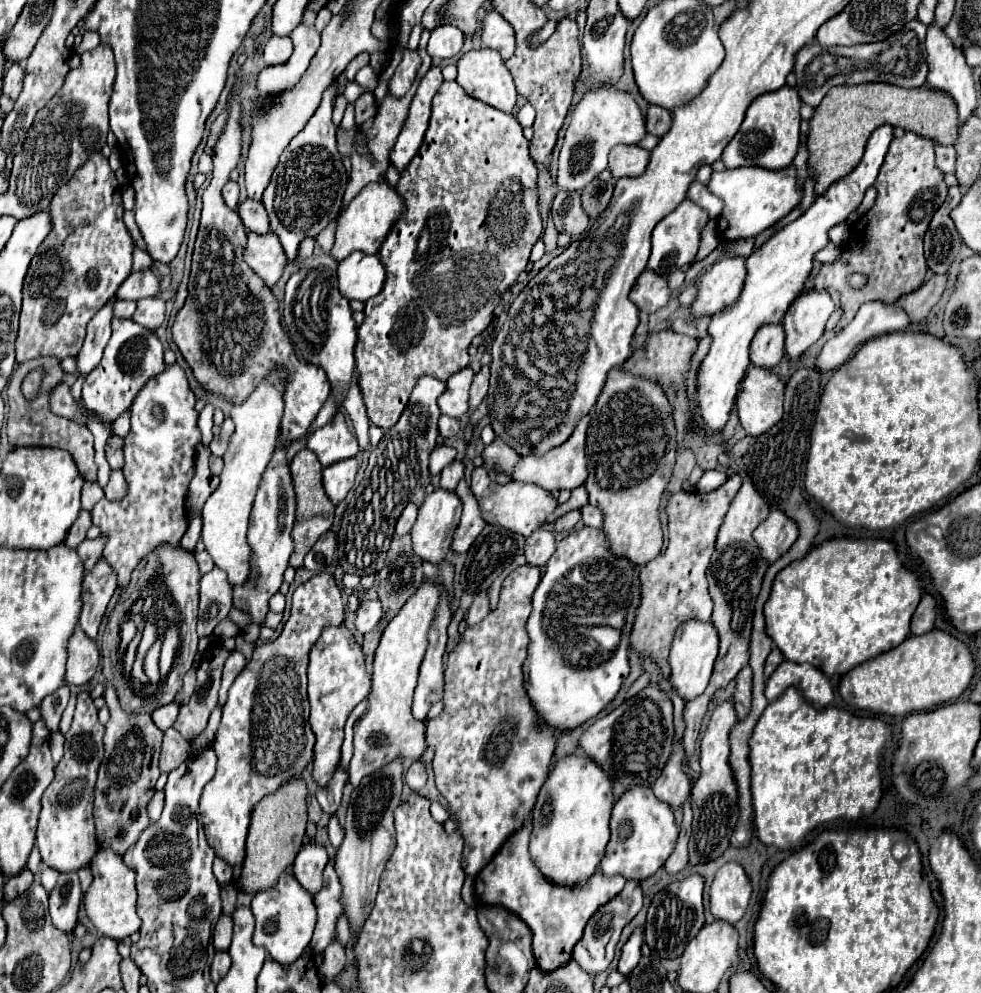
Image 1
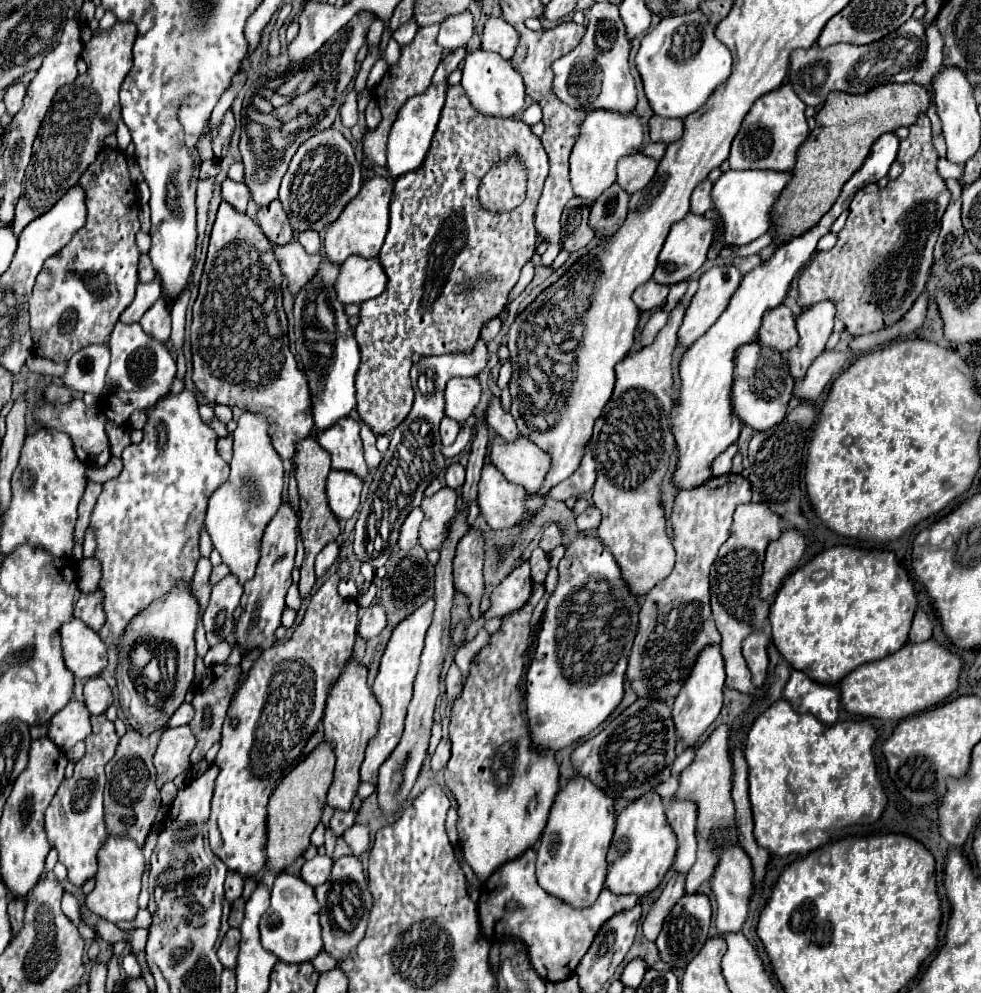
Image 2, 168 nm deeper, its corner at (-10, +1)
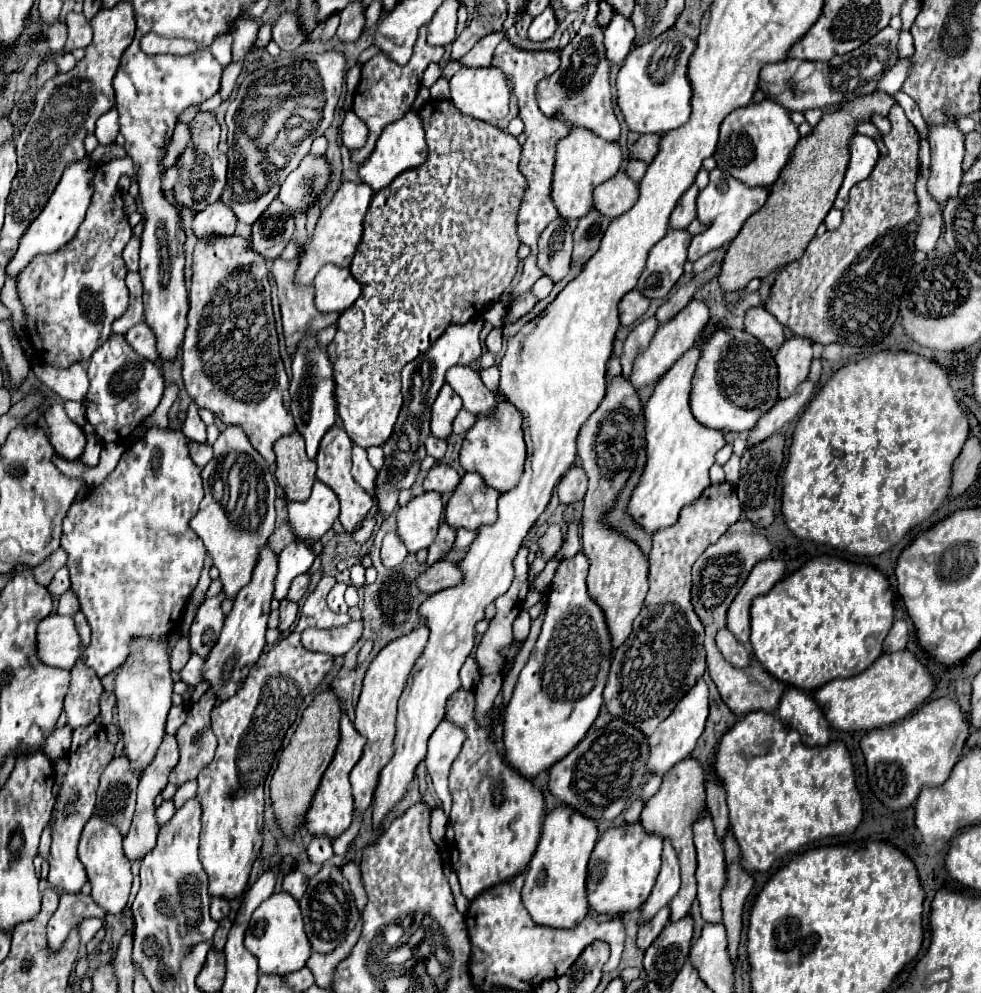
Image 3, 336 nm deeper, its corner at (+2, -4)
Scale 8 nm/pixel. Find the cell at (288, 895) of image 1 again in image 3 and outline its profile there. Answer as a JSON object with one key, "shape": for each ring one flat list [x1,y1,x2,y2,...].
{"shape":[[272,893,252,915,246,929,244,947,258,959,260,973,288,975,302,969,310,957,310,943,304,931,304,919,298,901,288,893]]}

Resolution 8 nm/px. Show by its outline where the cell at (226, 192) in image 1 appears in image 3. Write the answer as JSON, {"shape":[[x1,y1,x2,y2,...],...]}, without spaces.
{"shape":[[222,201,208,205,192,221,192,231,196,239,204,243,210,243,214,237,234,235,234,229,236,229,236,217]]}

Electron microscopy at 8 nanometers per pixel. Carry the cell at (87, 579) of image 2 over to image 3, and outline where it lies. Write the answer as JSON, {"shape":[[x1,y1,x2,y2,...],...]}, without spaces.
{"shape":[[66,591,64,595,60,595,60,603,56,611,60,615,74,615,78,611,78,599,72,597,72,591]]}

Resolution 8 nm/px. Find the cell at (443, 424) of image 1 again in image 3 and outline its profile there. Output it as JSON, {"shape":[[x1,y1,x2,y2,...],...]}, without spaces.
{"shape":[[428,437,426,439,426,453,430,455,430,457,434,457,436,461,440,461,442,457,444,457,444,453,446,453,446,441,444,439,436,439,436,437]]}

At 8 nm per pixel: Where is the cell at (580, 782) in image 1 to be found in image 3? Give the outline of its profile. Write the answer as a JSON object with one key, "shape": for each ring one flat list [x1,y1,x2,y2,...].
{"shape":[[560,805,546,815,538,849,528,865,526,883,522,889,522,903,536,925,572,929,586,917,586,869,596,841,596,823,574,809]]}

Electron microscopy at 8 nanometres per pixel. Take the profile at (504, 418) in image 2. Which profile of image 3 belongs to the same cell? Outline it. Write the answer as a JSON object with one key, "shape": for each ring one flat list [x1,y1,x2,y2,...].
{"shape":[[474,367,448,369,446,383,462,397,464,407,474,415,484,415,494,407,494,393,484,387]]}

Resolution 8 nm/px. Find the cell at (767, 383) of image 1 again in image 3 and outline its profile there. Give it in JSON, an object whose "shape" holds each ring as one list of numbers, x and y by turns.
{"shape":[[718,325,702,343,692,377,690,409,696,421,720,431,750,431,776,401,778,371,772,353,744,329]]}

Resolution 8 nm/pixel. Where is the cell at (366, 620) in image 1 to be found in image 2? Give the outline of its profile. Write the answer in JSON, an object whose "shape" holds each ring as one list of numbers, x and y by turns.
{"shape":[[374,604,370,608,366,608,364,616,360,618,360,624,358,624,358,634,366,640,370,638,376,638,386,626,386,614,384,614,384,608,380,608,380,604]]}

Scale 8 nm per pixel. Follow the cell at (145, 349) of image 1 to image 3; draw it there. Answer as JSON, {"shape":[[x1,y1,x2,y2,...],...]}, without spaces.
{"shape":[[110,335,110,339,94,351,88,365,90,389,84,399,86,419,96,429,102,443,118,443,158,407,164,393,164,377,156,363,140,357,132,347,128,347,122,335]]}

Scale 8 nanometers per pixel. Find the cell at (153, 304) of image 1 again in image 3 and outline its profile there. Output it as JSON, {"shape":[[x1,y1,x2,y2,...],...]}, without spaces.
{"shape":[[140,321,138,325,134,325,134,327,126,333,126,341,128,341,128,345,130,345,138,355,142,355,144,359,148,359,148,361,152,361,152,363,158,359,156,337,154,337,152,329,150,329,144,321]]}

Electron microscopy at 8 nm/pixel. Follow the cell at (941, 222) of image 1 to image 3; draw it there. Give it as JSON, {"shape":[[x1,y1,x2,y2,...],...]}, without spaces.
{"shape":[[920,169,916,181,916,195,920,201,920,229,916,235,916,249,924,253,932,251,936,247,938,237,942,235,942,207,926,191,928,175,928,169]]}

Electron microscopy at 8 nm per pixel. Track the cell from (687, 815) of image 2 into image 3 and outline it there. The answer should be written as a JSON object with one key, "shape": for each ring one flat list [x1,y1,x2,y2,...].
{"shape":[[664,839,662,869,660,869,658,881,656,881,650,897,642,905,642,911,640,911,640,917,638,917,638,925,648,923,662,907,670,905,670,901,672,901,672,897,676,897,678,889,680,889,678,857,676,857,676,851,672,849,672,843,668,839]]}

